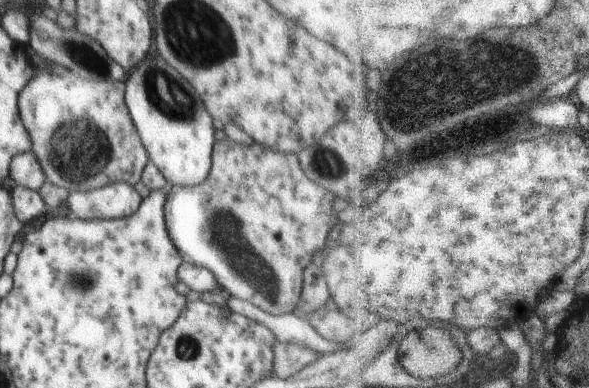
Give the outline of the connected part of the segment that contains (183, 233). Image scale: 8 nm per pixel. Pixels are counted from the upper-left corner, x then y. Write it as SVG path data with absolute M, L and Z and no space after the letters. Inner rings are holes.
M226 138L214 145L208 179L194 187L169 187L163 206L168 235L182 261L205 267L214 274L219 288L270 315L296 311L304 270L318 260L318 249L337 237L338 225L341 227L341 206L337 198L302 173L296 155L264 149L258 143L240 145Z

